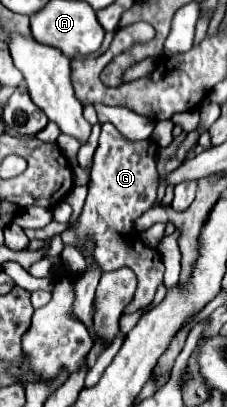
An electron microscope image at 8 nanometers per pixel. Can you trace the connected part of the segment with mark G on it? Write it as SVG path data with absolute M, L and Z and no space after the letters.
M102 124L102 134L98 148L94 152L94 166L90 174L90 186L88 186L88 198L84 204L84 210L80 214L80 220L76 228L68 228L62 232L64 244L76 246L82 244L82 254L86 256L86 262L90 266L90 256L84 248L86 236L92 234L96 242L94 260L102 266L102 270L116 270L120 266L130 266L138 276L138 288L134 294L134 300L128 304L126 314L136 312L144 306L148 306L154 300L156 288L162 282L164 276L164 264L158 250L144 246L140 238L136 238L134 220L144 214L148 208L154 206L156 200L156 188L158 188L158 172L156 172L156 154L158 144L150 140L138 140L130 142L124 138L114 124Z

